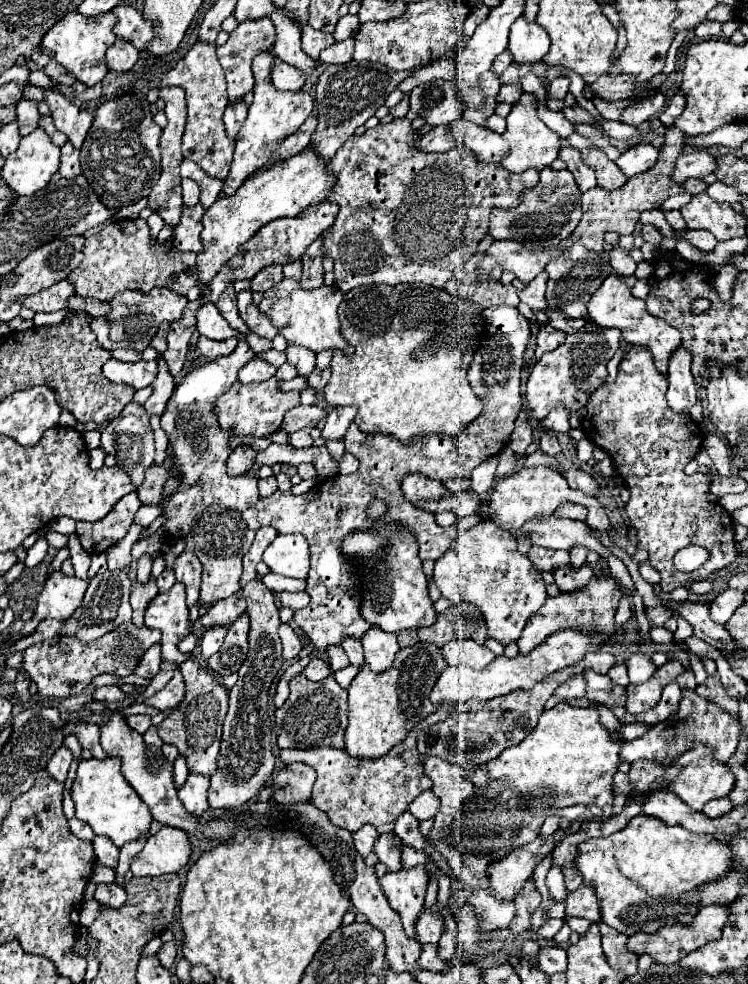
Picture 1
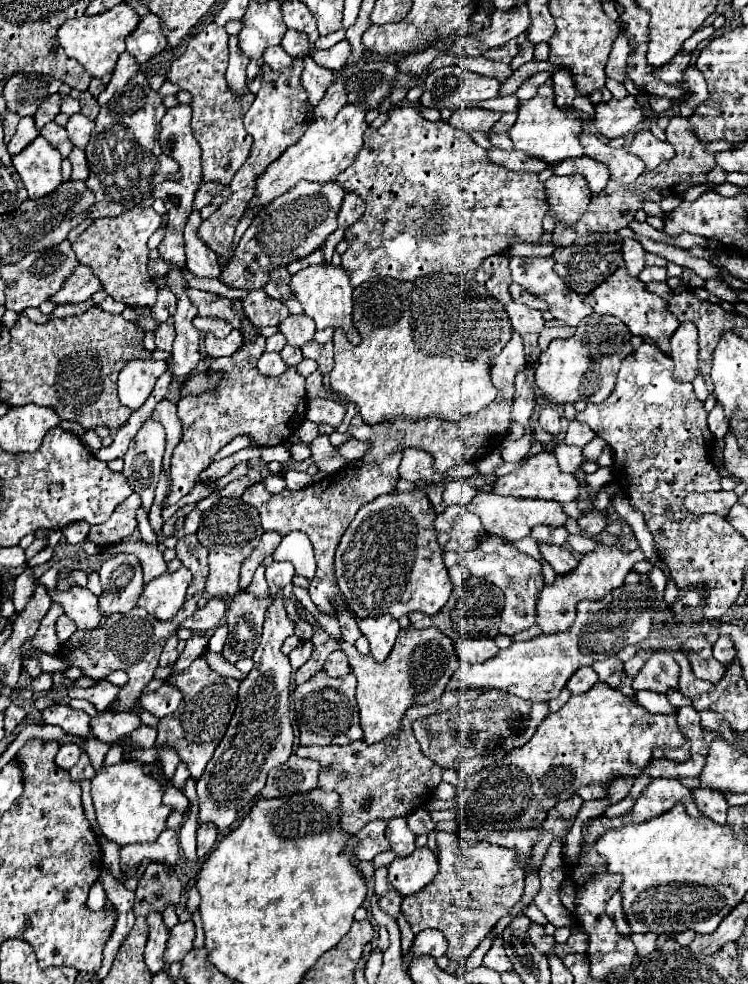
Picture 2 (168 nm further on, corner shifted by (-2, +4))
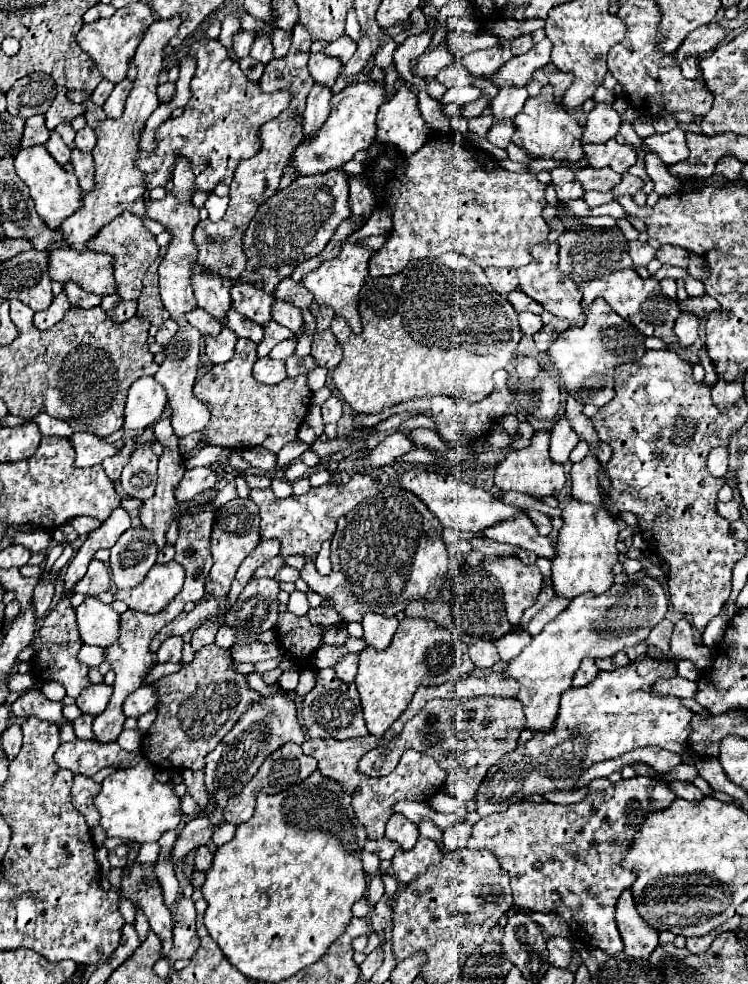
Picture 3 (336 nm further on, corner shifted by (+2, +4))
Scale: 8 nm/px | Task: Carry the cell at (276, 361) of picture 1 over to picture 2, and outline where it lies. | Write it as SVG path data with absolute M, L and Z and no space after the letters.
M286 345L282 351L280 351L280 355L282 355L282 359L286 361L286 365L298 365L304 357L302 357L302 351L298 349L298 347L290 347L290 345Z

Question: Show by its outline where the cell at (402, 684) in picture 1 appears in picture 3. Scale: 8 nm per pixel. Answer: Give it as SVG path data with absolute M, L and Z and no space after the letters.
M404 619L400 621L392 643L384 651L374 651L372 647L366 647L358 653L358 675L354 679L358 693L360 693L360 703L364 709L364 721L370 731L370 735L382 735L408 707L412 693L420 685L442 685L448 681L454 681L460 675L466 675L474 669L474 663L470 661L468 647L466 643L460 643L452 639L452 635L440 627L438 623L430 619Z

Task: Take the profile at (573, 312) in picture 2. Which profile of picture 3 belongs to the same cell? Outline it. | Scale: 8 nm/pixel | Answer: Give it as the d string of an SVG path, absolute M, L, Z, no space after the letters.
M540 243L532 249L532 263L526 267L516 269L520 273L520 289L530 295L532 299L540 301L546 311L550 311L556 317L564 317L568 321L574 321L582 315L582 305L580 305L580 291L574 281L570 281L568 275L558 271L558 245L556 243Z

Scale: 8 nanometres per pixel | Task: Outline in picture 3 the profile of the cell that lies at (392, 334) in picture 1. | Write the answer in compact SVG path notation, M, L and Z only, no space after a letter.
M454 253L442 255L432 263L422 261L418 267L406 267L392 277L368 277L360 289L358 311L362 317L362 333L352 333L347 321L338 315L334 316L330 326L343 351L340 365L332 371L332 381L342 399L350 403L356 413L380 413L398 403L426 395L448 395L478 403L492 393L492 373L510 363L522 337L518 313L508 299L490 287L478 265L468 263L466 257Z

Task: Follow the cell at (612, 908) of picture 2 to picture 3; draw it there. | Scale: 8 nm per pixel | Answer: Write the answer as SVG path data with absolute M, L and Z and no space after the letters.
M630 889L622 891L616 903L616 923L618 931L622 933L624 941L624 953L638 959L648 959L648 955L658 945L658 933L648 927L642 917L636 913L634 899Z

